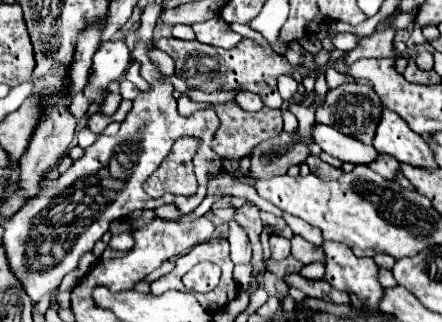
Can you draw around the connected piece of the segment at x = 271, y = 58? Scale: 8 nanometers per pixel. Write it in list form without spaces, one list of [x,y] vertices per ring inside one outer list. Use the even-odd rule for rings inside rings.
[[[161,37],[155,41],[155,47],[165,51],[175,61],[175,75],[181,77],[191,89],[201,89],[205,93],[221,89],[239,89],[261,95],[267,107],[281,107],[283,103],[277,93],[277,77],[283,73],[291,75],[291,65],[283,55],[267,51],[251,39],[243,39],[235,49],[229,51],[203,45],[199,41],[179,41],[175,37]]]

